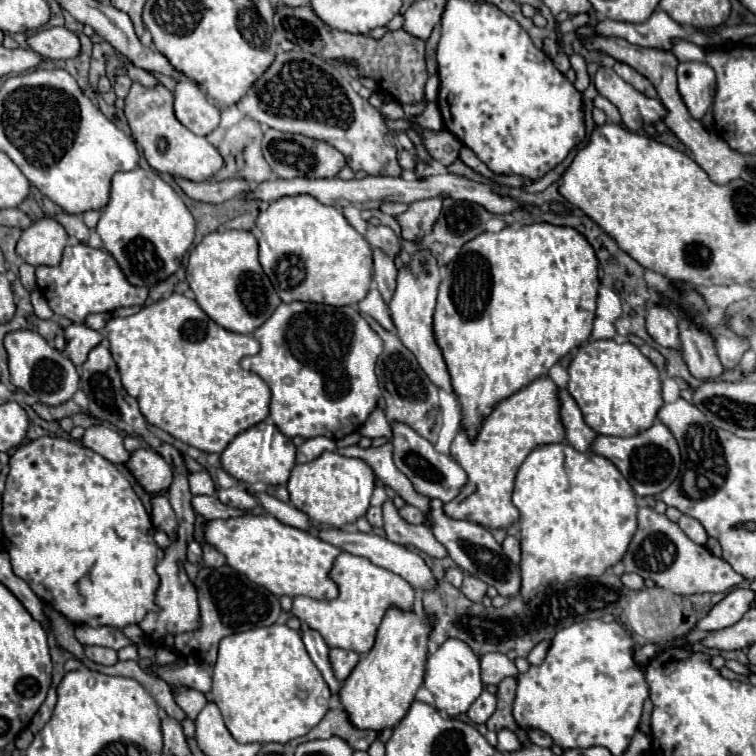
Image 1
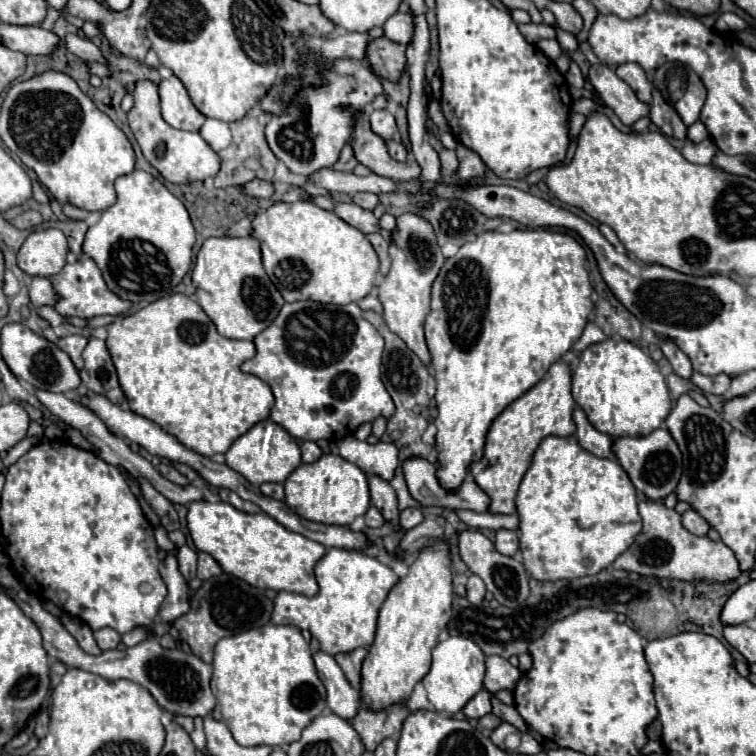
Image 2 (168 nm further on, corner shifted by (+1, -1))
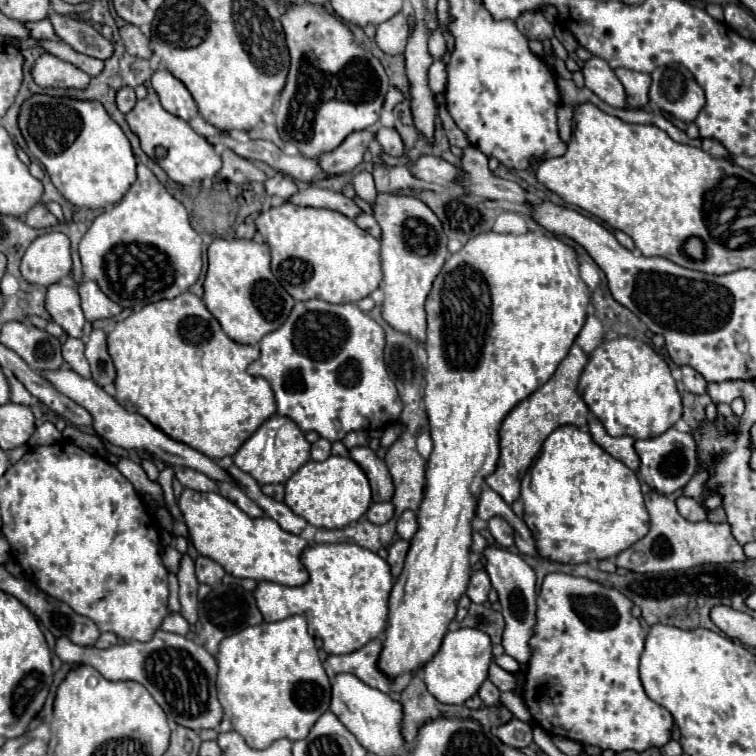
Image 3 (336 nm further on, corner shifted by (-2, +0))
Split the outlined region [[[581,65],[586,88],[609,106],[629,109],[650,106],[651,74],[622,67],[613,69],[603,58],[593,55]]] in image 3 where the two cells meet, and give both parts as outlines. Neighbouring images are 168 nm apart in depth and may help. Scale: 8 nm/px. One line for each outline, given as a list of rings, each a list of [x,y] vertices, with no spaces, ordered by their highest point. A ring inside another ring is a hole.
[[[593,56],[581,63],[586,88],[592,90],[600,100],[616,108],[628,108],[624,86],[615,76],[608,62]]]
[[[616,68],[614,74],[620,80],[626,94],[629,109],[643,109],[650,106],[649,89],[651,74],[629,70],[629,68]]]

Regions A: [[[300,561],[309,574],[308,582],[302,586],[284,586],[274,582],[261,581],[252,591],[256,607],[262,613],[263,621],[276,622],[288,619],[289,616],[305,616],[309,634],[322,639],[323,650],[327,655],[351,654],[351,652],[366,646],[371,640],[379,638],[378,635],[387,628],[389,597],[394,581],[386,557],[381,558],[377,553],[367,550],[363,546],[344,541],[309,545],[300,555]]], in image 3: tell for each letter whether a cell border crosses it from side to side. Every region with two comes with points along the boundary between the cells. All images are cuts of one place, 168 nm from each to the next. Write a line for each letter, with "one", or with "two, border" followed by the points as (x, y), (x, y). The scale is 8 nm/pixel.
A: one

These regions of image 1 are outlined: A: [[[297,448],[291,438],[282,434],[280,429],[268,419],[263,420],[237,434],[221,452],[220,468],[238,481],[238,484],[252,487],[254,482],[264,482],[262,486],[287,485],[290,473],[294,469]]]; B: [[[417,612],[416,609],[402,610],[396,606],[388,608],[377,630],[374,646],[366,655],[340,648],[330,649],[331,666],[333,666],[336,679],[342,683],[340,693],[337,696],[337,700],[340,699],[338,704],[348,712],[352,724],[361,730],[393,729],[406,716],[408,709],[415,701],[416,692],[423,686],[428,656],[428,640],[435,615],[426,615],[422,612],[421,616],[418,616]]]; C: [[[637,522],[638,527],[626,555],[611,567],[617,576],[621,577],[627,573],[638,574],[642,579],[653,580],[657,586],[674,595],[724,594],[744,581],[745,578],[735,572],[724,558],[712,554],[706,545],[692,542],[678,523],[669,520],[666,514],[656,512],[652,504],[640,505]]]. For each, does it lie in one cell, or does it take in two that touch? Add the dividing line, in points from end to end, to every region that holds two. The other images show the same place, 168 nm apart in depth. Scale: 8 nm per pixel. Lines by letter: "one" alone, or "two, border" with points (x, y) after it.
A: one
B: two, border (361, 655), (352, 669), (342, 683)
C: one

